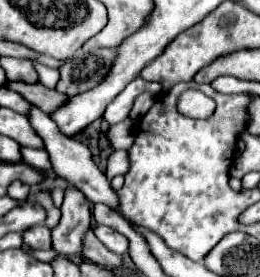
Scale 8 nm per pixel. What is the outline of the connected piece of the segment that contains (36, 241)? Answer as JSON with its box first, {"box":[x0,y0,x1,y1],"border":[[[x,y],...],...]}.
{"box":[23,225,51,249],"border":[[[47,225],[31,227],[29,231],[23,233],[23,241],[31,249],[51,249],[51,229]]]}

